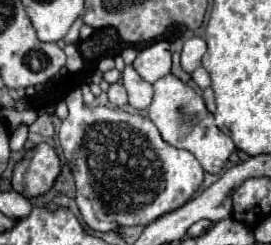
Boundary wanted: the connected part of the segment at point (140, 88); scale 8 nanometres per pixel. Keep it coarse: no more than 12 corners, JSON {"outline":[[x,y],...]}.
{"outline":[[132,66],[124,68],[122,82],[130,106],[144,110],[152,102],[152,84]]}

